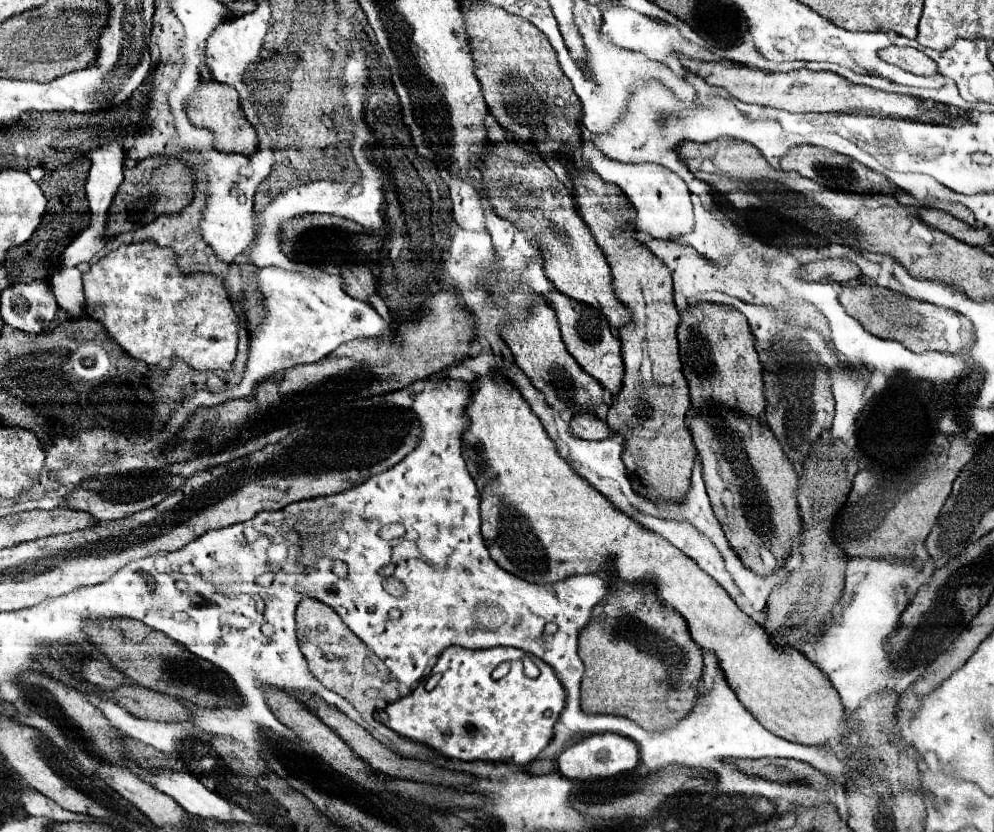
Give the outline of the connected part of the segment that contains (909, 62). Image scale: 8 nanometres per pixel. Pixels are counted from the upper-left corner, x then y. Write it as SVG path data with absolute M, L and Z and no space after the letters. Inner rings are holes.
M889 45L879 51L879 57L891 65L901 67L903 71L915 73L915 75L933 75L937 73L937 65L933 59L929 59L925 53L913 47L897 47Z

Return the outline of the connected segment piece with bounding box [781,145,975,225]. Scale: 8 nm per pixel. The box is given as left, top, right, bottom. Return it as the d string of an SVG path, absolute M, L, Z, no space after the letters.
M797 145L797 147L791 147L783 159L781 159L781 169L783 171L797 171L801 173L803 177L809 177L813 179L815 183L827 187L827 189L835 189L835 191L853 191L853 193L885 193L885 195L893 195L901 205L905 207L933 207L933 209L943 209L947 213L951 213L953 217L969 223L969 225L975 225L975 215L961 203L953 203L953 201L941 201L941 199L935 199L935 201L921 201L921 199L915 199L913 195L897 189L885 175L861 165L859 161L847 157L847 155L841 155L841 153L835 153L831 149L825 149L825 147L817 147L817 145Z

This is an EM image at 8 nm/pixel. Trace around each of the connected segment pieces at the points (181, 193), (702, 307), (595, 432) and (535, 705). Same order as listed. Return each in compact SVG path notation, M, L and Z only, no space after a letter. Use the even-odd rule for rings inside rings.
M145 159L139 161L133 169L125 169L125 179L119 185L119 191L111 203L111 207L117 207L117 211L109 211L105 235L115 237L119 233L133 231L153 219L157 219L163 213L177 213L193 199L193 173L183 163L177 163L177 159Z
M695 303L681 313L677 327L679 353L683 373L689 383L693 409L715 401L753 417L761 417L765 409L761 363L753 345L753 335L743 313L731 305L719 303Z
M577 413L571 419L571 433L581 437L581 439L605 439L613 437L615 433L609 431L611 427L607 421L599 419L595 413Z
M449 647L433 669L443 673L435 689L427 691L425 683L419 683L407 697L389 703L379 713L379 719L401 737L425 743L451 759L527 765L553 739L553 725L565 707L565 689L553 669L537 657L533 661L541 671L539 679L525 677L523 657L523 651L513 647ZM503 661L511 663L511 671L503 679L493 681L491 671Z

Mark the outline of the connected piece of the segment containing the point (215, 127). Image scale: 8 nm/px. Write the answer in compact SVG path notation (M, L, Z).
M203 77L199 89L195 91L195 95L187 101L185 113L189 117L189 121L195 127L207 129L213 133L215 137L215 149L217 151L227 151L227 153L241 153L241 155L251 155L257 149L257 135L255 129L247 123L241 105L239 105L239 97L237 91L229 85L223 85L219 81L213 81L211 77Z

